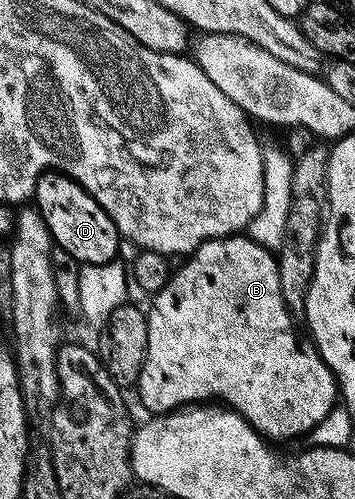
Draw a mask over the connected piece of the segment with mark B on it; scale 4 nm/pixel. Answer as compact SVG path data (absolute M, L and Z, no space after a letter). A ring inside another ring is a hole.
M230 236L227 238L212 238L207 240L202 246L194 250L192 254L188 255L184 259L185 262L181 267L174 269L170 273L167 284L163 284L163 288L157 294L152 295L151 302L153 302L153 307L148 307L147 313L149 316L149 331L147 332L147 356L143 360L143 372L139 376L137 385L135 387L136 393L141 393L141 402L146 406L150 411L150 415L156 416L159 414L168 414L178 408L188 407L190 404L205 404L210 400L216 400L218 403L224 404L228 409L233 410L237 414L241 414L255 427L258 434L266 440L274 440L273 438L297 438L300 436L308 435L308 432L311 428L315 428L315 424L319 424L319 420L323 420L323 416L327 416L327 412L331 412L333 406L338 405L339 402L339 387L337 385L337 378L331 372L331 368L326 364L325 361L321 358L321 353L317 350L317 347L313 345L312 341L308 337L301 338L301 334L297 331L297 326L295 323L294 315L289 313L287 304L283 300L283 292L279 288L279 268L277 267L277 260L274 254L274 251L263 248L259 244L255 244L255 240L248 236Z

